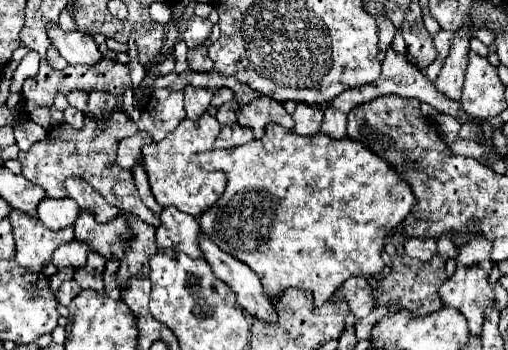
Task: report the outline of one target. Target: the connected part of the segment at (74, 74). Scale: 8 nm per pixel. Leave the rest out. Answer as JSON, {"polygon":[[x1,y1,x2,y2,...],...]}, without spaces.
{"polygon":[[103,58,97,66,67,66,65,70,53,70,53,68,47,66,47,62,41,62,41,68,39,68,37,76,25,78,23,98,25,98,25,104,27,104,27,112,31,112,35,106,51,106,57,92,67,94,75,88,81,88,81,90,89,92,89,90,95,90,95,86,107,86,107,90,111,88,117,96,125,94,127,88,133,88,131,86,131,76,129,76,129,66]]}

